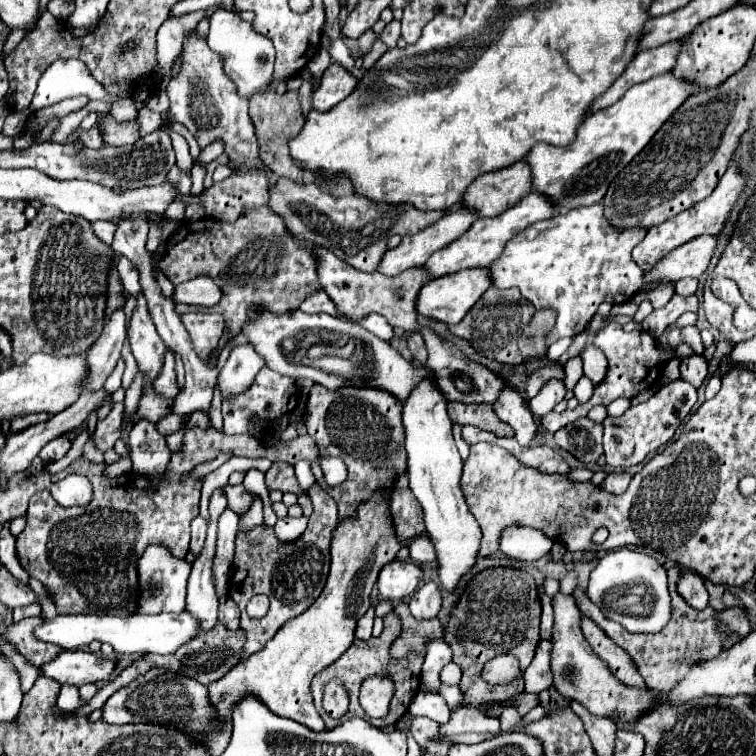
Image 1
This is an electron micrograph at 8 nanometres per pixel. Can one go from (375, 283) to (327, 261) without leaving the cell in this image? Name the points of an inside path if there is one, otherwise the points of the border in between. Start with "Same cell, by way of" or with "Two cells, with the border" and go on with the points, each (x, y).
Same cell, by way of (365, 281), (331, 276)

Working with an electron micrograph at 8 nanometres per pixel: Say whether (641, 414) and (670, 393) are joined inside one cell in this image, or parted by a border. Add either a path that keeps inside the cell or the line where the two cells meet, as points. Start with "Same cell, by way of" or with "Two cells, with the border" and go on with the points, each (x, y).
Same cell, by way of (660, 403)

